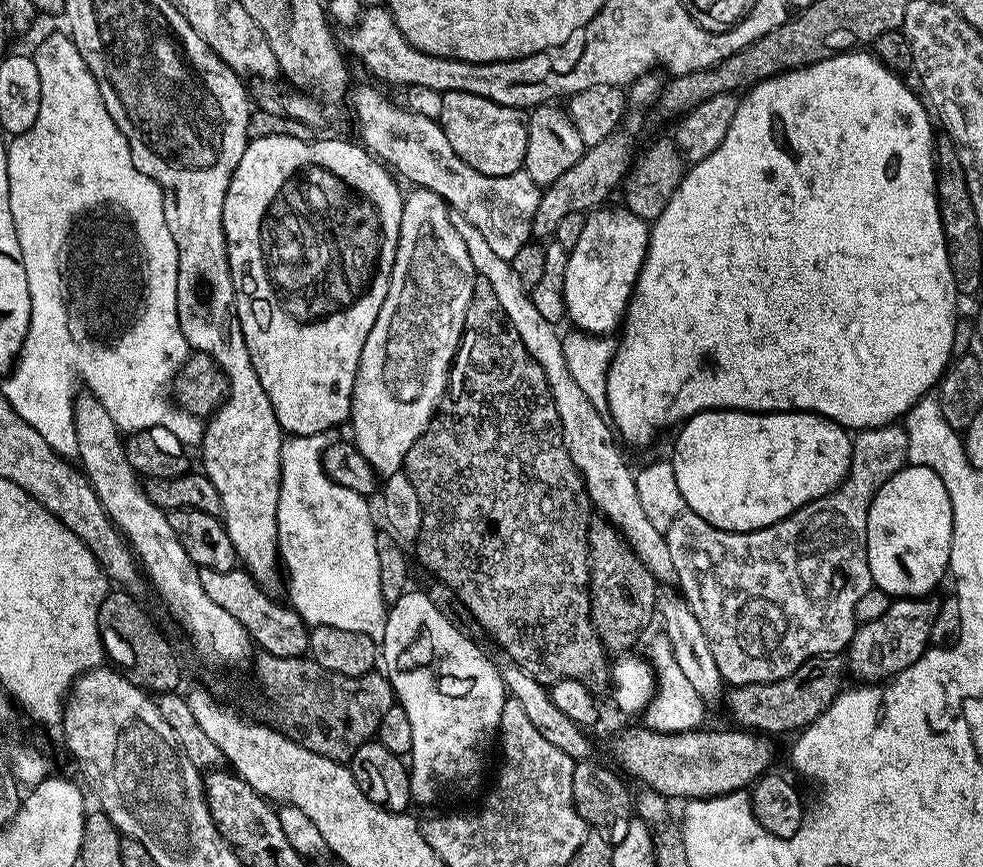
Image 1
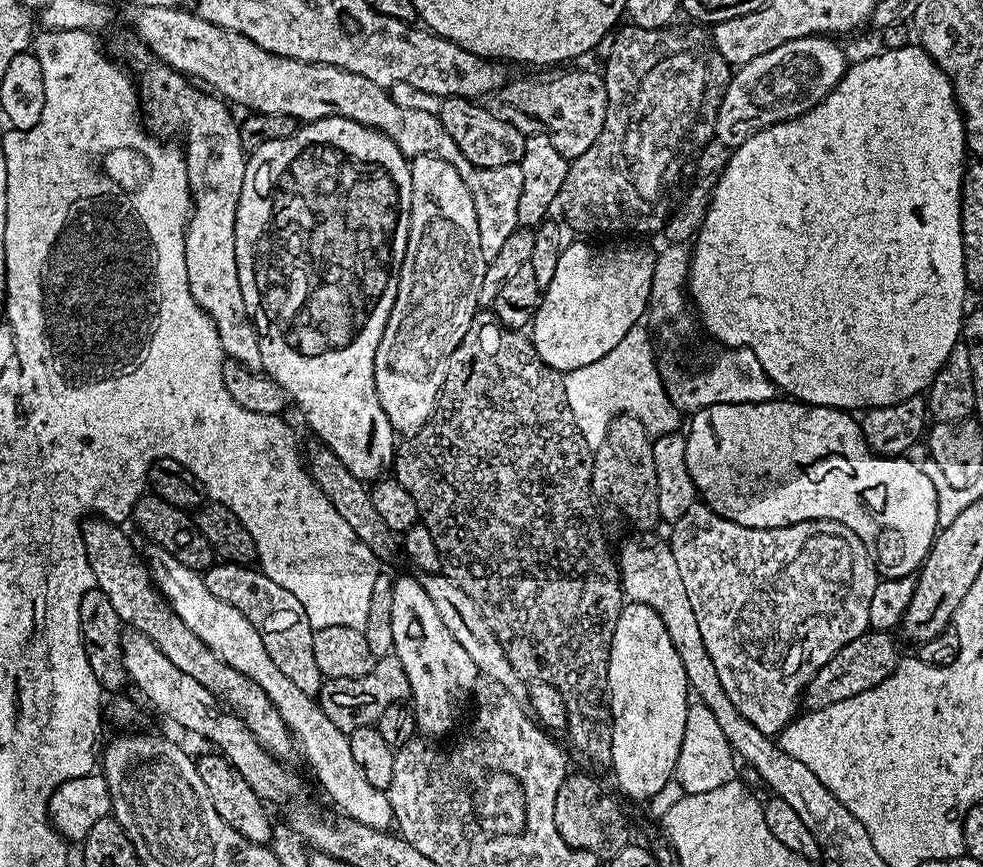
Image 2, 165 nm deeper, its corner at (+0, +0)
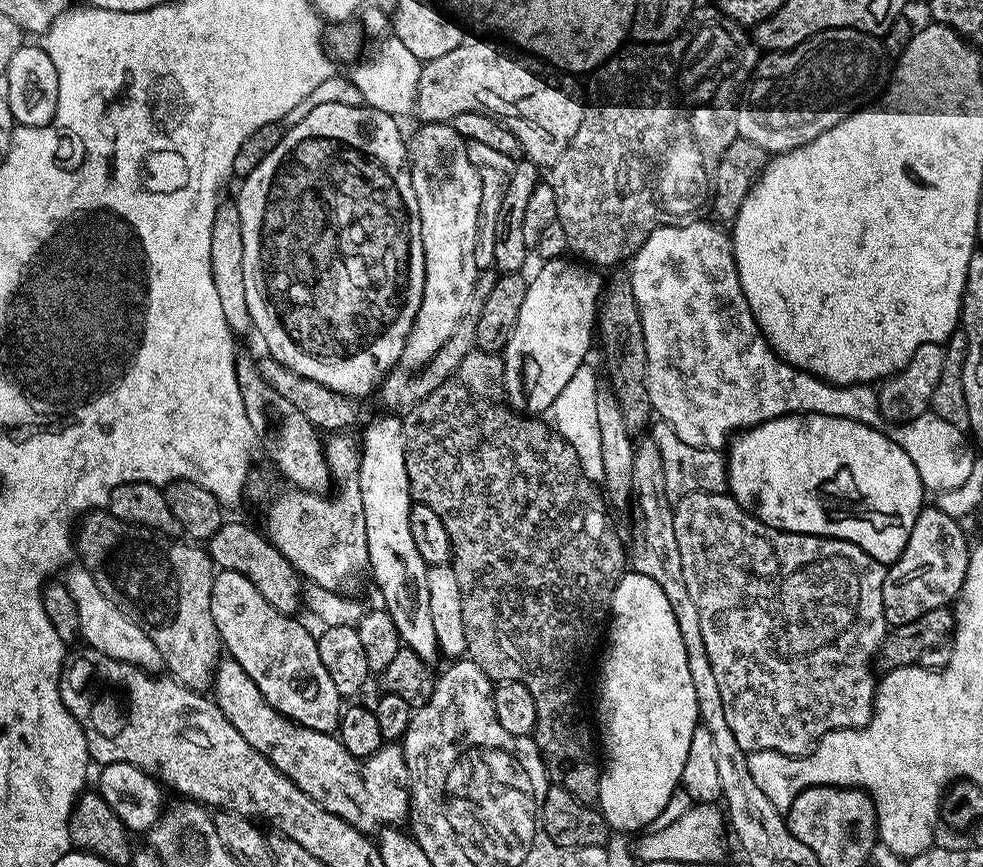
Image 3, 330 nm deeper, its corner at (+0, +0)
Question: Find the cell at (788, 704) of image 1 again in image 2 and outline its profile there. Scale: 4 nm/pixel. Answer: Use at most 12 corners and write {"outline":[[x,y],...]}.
{"outline":[[892,632],[846,642],[804,687],[809,712],[895,676]]}

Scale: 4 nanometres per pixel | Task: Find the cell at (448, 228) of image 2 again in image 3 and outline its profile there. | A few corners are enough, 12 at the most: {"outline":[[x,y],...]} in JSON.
{"outline":[[451,123],[407,141],[424,289],[400,364],[425,368],[476,285],[482,182]]}

